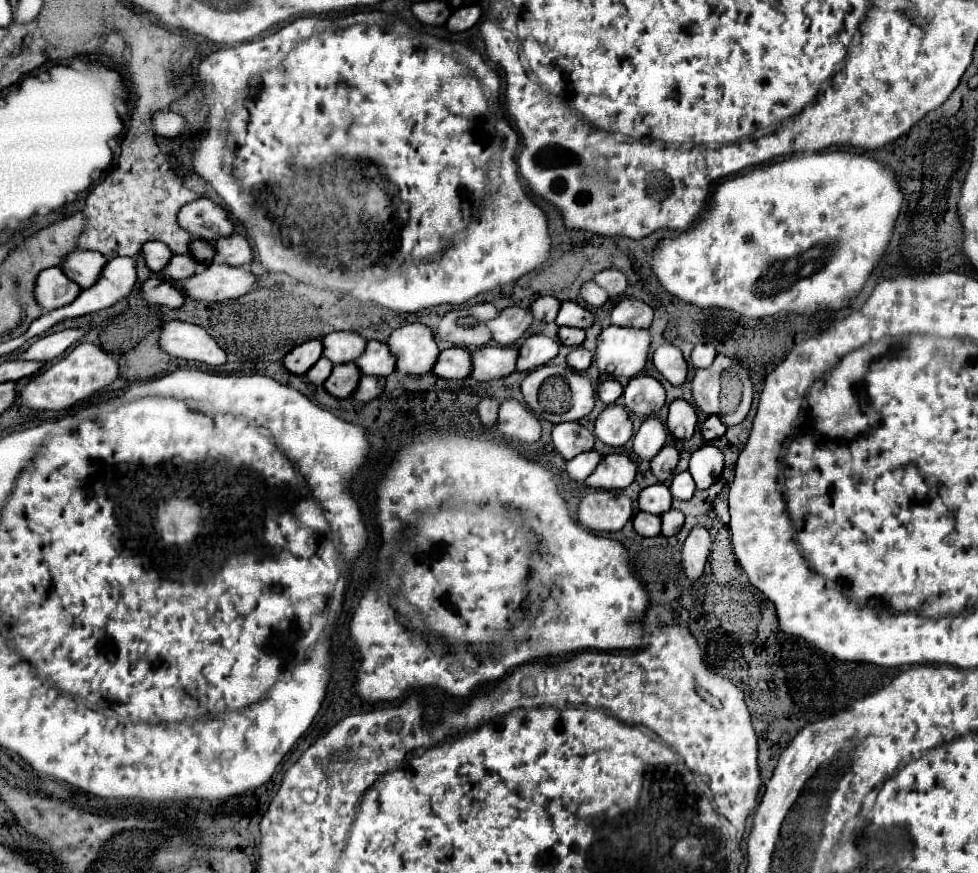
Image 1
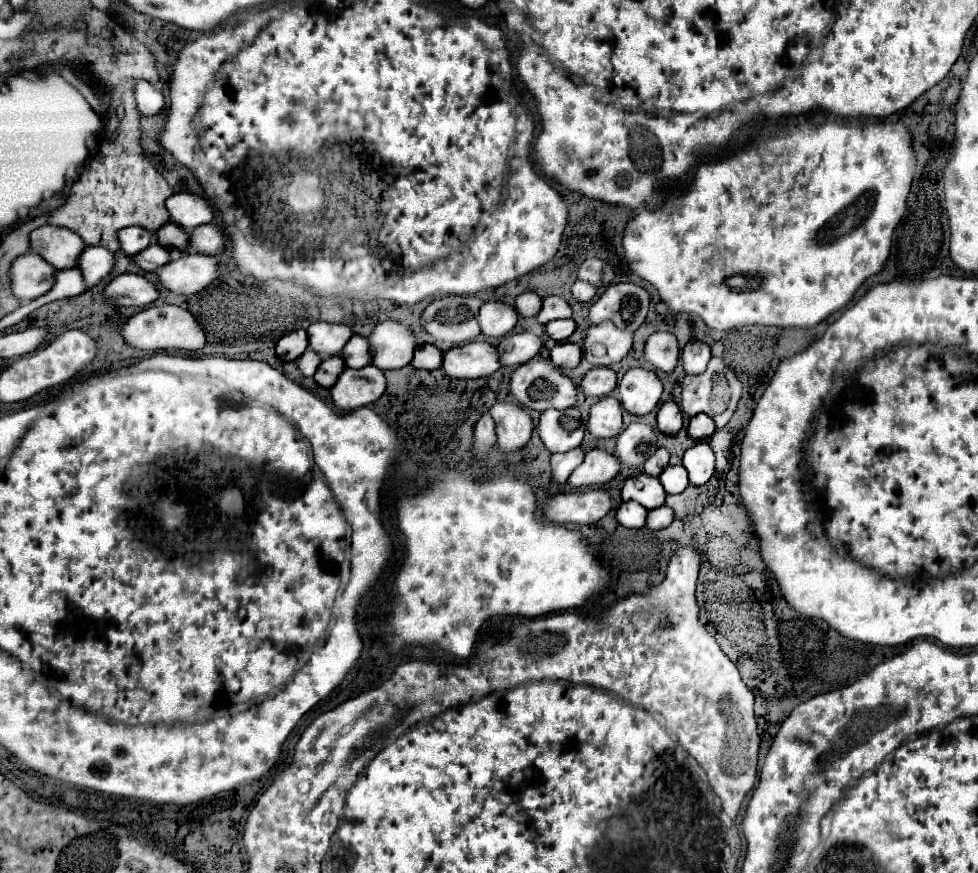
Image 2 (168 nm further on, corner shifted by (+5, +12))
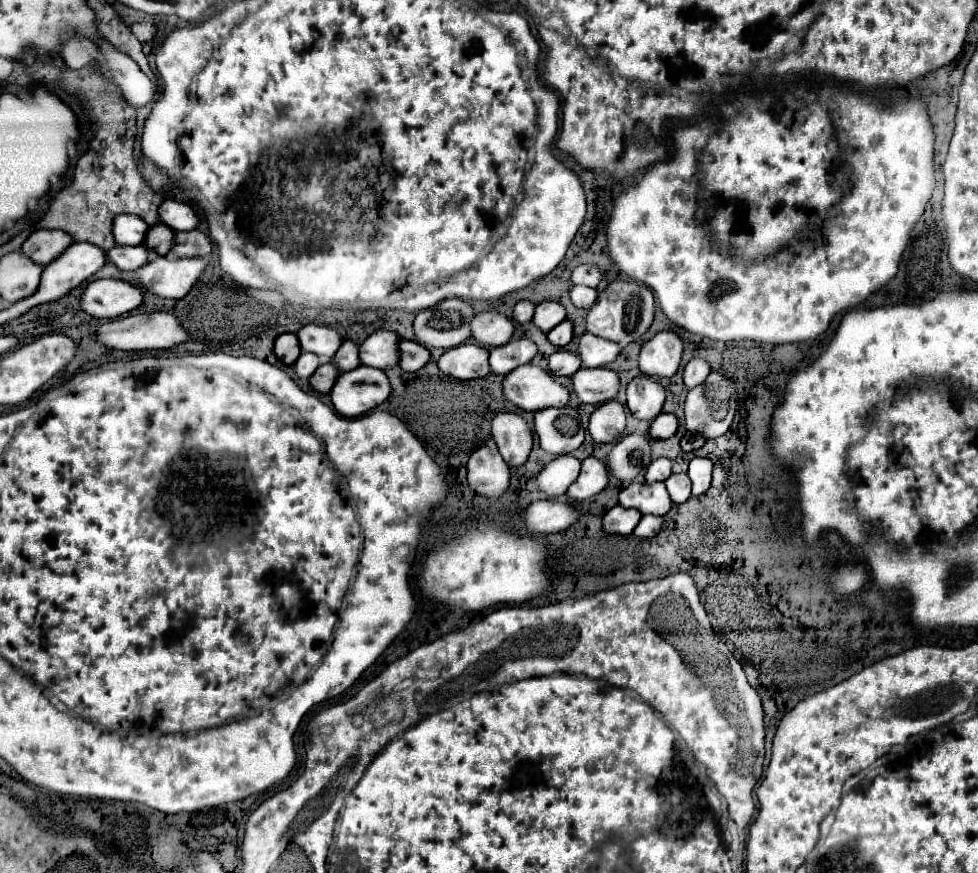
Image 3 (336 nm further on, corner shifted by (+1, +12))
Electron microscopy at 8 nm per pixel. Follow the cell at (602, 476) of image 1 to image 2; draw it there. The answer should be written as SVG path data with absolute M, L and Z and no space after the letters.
M590 450L586 452L584 462L570 474L568 484L572 488L586 488L596 484L610 482L620 470L620 462L616 462L616 456L608 454L606 450Z

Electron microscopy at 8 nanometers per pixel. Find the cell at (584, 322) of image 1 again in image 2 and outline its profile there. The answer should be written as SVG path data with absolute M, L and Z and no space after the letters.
M548 296L548 298L544 298L542 308L540 308L536 320L544 326L544 324L548 324L552 320L570 318L570 316L572 316L572 308L570 308L570 304L564 298L560 298L560 296Z

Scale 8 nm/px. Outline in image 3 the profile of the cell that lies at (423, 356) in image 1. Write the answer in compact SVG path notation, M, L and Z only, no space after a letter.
M378 330L378 332L370 334L364 340L364 344L360 346L360 360L362 360L362 364L380 368L380 370L398 366L398 362L400 362L398 344L400 344L400 336L396 332Z

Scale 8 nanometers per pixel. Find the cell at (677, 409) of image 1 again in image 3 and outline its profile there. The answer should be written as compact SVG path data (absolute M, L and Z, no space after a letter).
M662 412L656 420L652 420L650 436L656 438L656 440L666 440L666 438L674 436L676 430L678 430L678 418L674 414Z

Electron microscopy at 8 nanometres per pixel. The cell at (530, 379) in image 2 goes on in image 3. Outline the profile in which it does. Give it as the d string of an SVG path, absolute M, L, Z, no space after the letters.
M524 364L504 378L504 396L518 408L536 412L550 406L562 408L570 400L570 390L534 364Z

